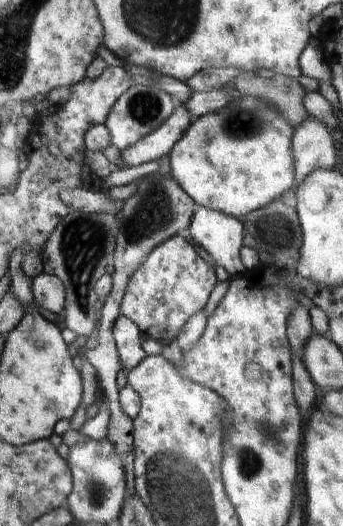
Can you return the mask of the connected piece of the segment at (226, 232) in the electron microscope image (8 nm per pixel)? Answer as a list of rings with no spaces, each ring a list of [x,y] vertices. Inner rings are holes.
[[[201,206],[193,213],[188,234],[190,234],[191,241],[195,241],[200,247],[203,247],[210,254],[210,257],[216,261],[216,267],[223,275],[228,278],[235,278],[246,271],[240,259],[240,249],[243,246],[242,239],[244,239],[246,229],[243,222],[238,218]]]

